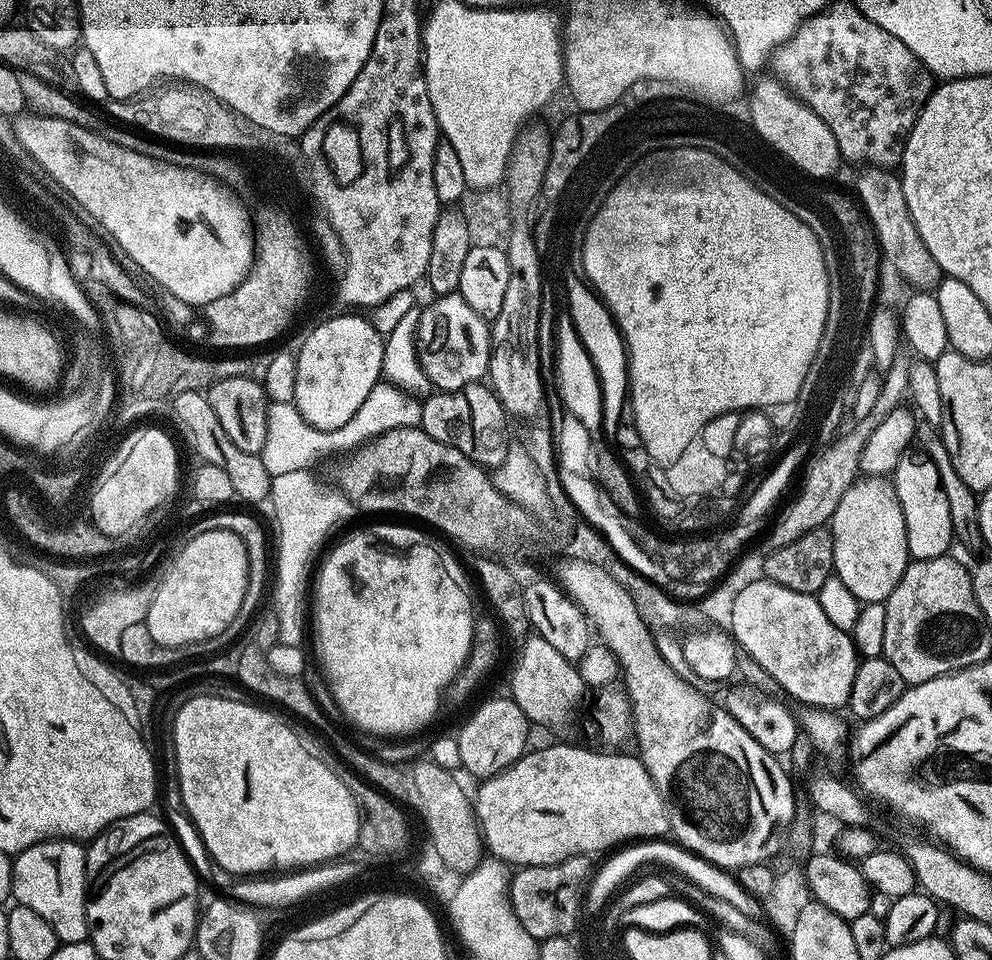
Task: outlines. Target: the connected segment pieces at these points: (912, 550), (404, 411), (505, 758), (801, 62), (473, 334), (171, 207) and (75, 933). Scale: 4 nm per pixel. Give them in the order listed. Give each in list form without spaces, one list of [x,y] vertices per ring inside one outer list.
[[[909,450],[898,462],[895,472],[891,473],[891,482],[896,487],[902,514],[906,522],[906,542],[908,554],[912,560],[925,560],[949,555],[948,548],[954,540],[951,524],[950,505],[943,490],[942,478],[938,468],[924,451]]]
[[[381,382],[366,394],[366,402],[358,406],[358,414],[346,422],[346,426],[338,426],[338,430],[318,430],[302,418],[296,409],[295,403],[269,403],[266,414],[266,442],[262,446],[259,458],[262,466],[271,476],[278,474],[294,474],[309,469],[314,460],[328,452],[340,454],[346,449],[356,447],[360,443],[382,434],[393,425],[415,425],[420,423],[421,401],[415,398],[406,398],[399,388],[393,384]]]
[[[511,698],[505,700],[488,700],[476,708],[476,713],[461,726],[458,731],[462,762],[460,768],[472,776],[480,776],[481,781],[505,772],[515,760],[524,755],[528,744],[530,721]]]
[[[832,2],[823,12],[805,20],[791,36],[773,47],[770,52],[770,62],[771,60],[772,72],[777,76],[775,79],[782,82],[784,88],[803,102],[806,107],[814,110],[814,114],[818,114],[818,118],[822,118],[822,122],[826,122],[826,126],[830,126],[830,134],[834,134],[834,142],[838,142],[841,161],[848,163],[849,160],[852,164],[864,164],[860,166],[867,166],[869,169],[882,168],[885,170],[895,169],[903,161],[905,141],[912,132],[912,127],[919,118],[920,112],[923,111],[924,104],[932,94],[934,77],[928,71],[928,67],[912,53],[910,46],[906,46],[906,42],[902,42],[902,38],[894,38],[894,34],[890,34],[890,30],[882,30],[882,26],[878,26],[870,18],[862,15],[856,9],[855,3],[836,4],[836,2]]]
[[[459,291],[448,296],[436,296],[433,304],[420,313],[420,325],[416,328],[416,352],[420,355],[420,365],[433,389],[441,392],[457,392],[467,384],[474,384],[485,379],[488,370],[490,351],[490,328],[486,321],[460,297]]]
[[[34,114],[30,117],[32,118],[26,121],[25,124],[17,127],[16,136],[24,136],[24,144],[28,144],[28,148],[32,148],[32,152],[36,152],[36,156],[40,156],[40,160],[44,160],[44,164],[48,164],[48,172],[54,173],[58,182],[62,182],[62,185],[74,194],[76,199],[80,200],[85,208],[92,210],[94,218],[100,220],[103,231],[108,236],[109,234],[112,235],[113,241],[111,240],[111,243],[117,249],[120,247],[126,255],[140,260],[141,266],[148,268],[149,274],[156,276],[157,282],[166,291],[171,292],[170,296],[172,300],[180,300],[184,304],[195,306],[201,298],[206,298],[210,294],[216,294],[218,290],[226,290],[232,287],[233,282],[239,280],[240,275],[248,270],[250,237],[248,236],[248,228],[246,226],[246,214],[240,208],[240,203],[238,202],[239,195],[229,185],[218,182],[215,176],[208,176],[201,169],[190,168],[182,164],[170,164],[166,160],[155,160],[146,154],[138,154],[134,150],[126,150],[126,146],[118,146],[114,142],[110,142],[107,135],[90,128],[75,125],[74,122],[39,114]]]
[[[43,840],[40,844],[30,846],[26,850],[15,853],[12,860],[12,894],[16,904],[30,906],[37,914],[42,914],[50,926],[54,926],[54,934],[61,944],[73,944],[88,940],[88,858],[83,843],[74,840]]]

